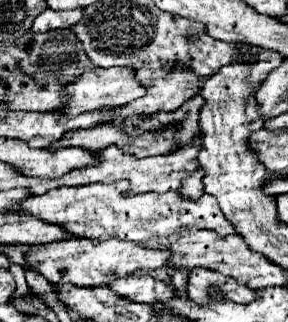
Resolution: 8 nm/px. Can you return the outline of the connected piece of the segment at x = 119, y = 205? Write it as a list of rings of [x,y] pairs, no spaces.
[[[117,181],[111,185],[93,183],[83,187],[59,187],[47,191],[45,195],[29,197],[23,203],[23,209],[35,213],[43,221],[51,221],[63,225],[75,237],[119,237],[129,239],[135,243],[149,241],[151,235],[171,235],[183,227],[197,227],[197,229],[211,229],[217,235],[233,235],[237,233],[231,221],[219,209],[215,195],[203,193],[199,199],[183,197],[181,193],[141,193],[141,195],[127,195],[127,181]]]

